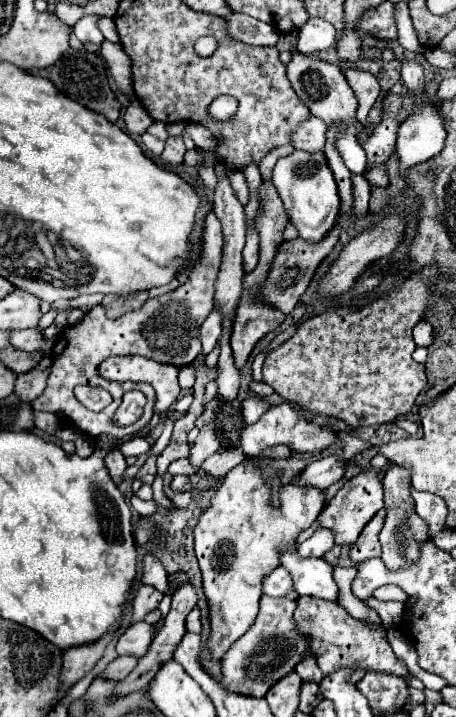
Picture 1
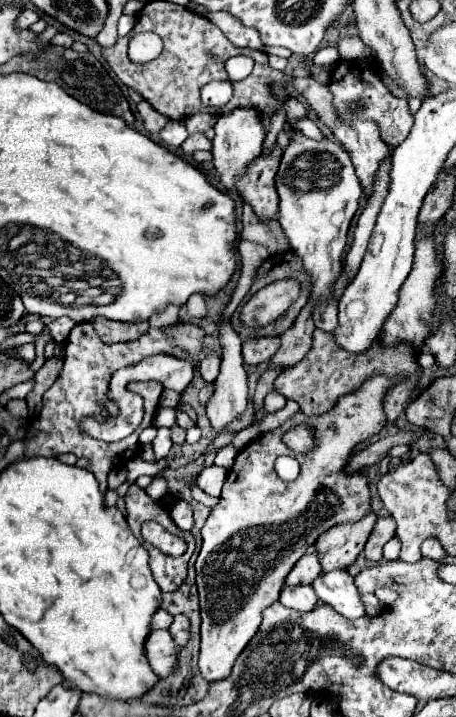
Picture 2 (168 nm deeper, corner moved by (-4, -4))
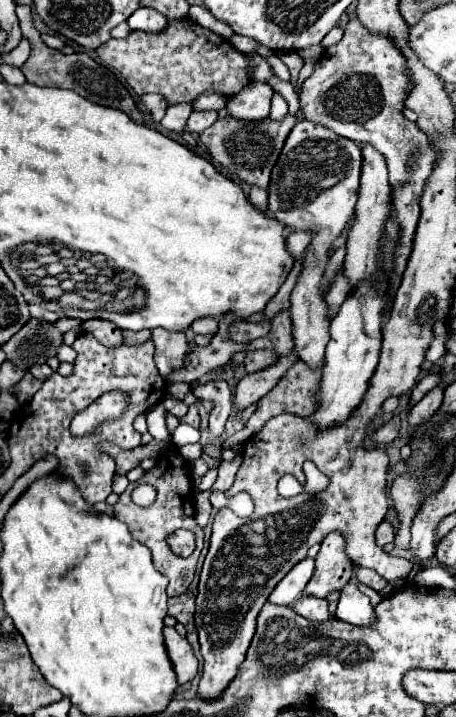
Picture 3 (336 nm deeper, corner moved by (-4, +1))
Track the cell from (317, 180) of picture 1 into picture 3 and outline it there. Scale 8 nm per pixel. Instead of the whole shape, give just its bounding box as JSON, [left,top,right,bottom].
[268,120,362,368]

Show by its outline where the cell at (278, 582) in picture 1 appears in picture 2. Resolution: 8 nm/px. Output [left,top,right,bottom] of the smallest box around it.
[278,585,318,611]

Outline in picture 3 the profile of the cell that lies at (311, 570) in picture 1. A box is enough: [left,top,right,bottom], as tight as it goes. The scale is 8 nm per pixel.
[336,584,376,626]

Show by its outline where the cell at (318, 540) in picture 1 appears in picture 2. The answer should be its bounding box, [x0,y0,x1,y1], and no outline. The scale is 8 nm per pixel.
[286,553,320,585]

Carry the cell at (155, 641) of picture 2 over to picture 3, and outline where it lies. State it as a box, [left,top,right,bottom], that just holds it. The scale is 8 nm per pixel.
[164,628,198,684]

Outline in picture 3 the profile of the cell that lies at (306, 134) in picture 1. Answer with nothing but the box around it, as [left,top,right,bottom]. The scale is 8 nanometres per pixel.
[279,52,303,84]

